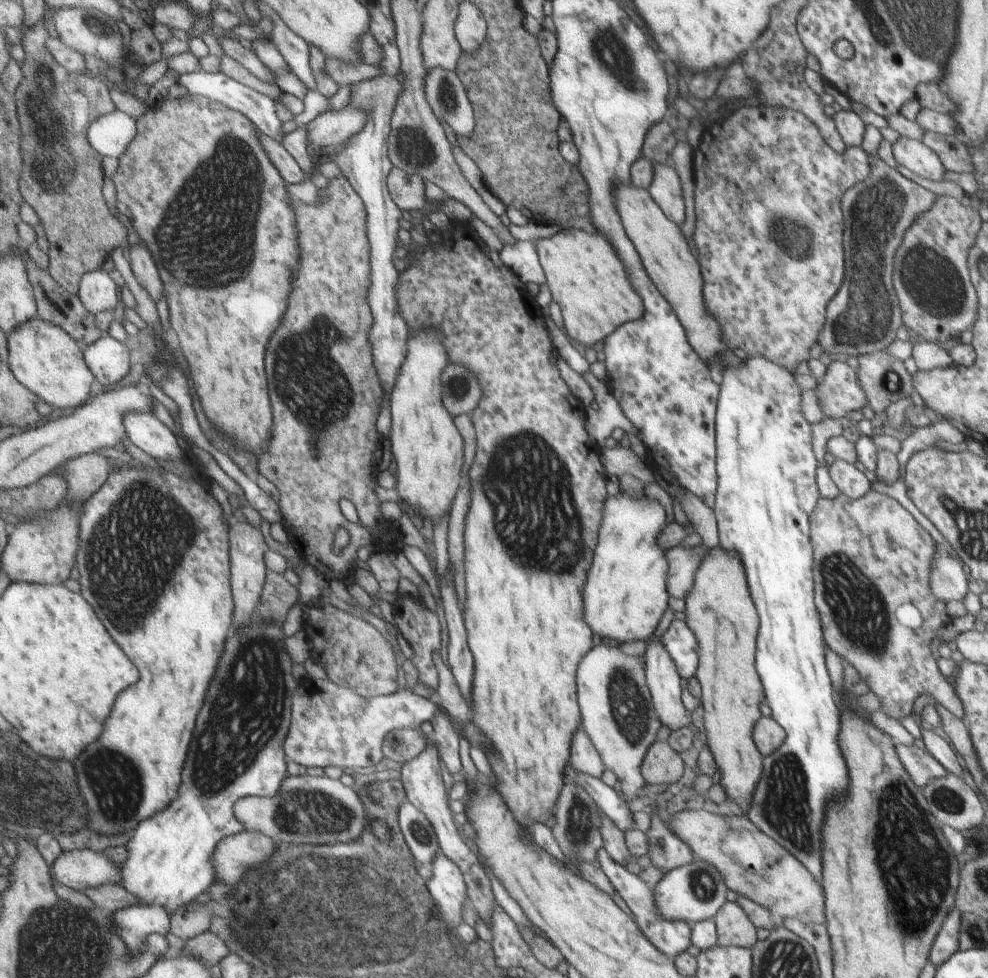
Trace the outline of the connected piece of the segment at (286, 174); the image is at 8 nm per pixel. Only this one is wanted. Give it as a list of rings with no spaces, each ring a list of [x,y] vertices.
[[[259,133],[259,138],[271,162],[274,162],[274,165],[278,167],[287,184],[292,185],[307,180],[308,174],[297,164],[297,160],[287,152],[287,148],[283,148],[283,144],[265,133]]]

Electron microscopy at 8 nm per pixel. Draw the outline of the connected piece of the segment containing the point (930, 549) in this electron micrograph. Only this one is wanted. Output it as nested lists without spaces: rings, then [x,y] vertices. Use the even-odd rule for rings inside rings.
[[[869,489],[861,498],[850,499],[845,495],[838,494],[835,498],[819,500],[815,503],[811,514],[809,514],[809,540],[811,540],[812,557],[813,557],[813,584],[815,584],[815,606],[819,606],[819,618],[823,618],[823,638],[827,638],[827,646],[839,654],[841,658],[845,658],[857,672],[859,676],[869,684],[869,688],[873,690],[873,694],[881,700],[881,706],[885,710],[887,716],[891,718],[897,718],[899,720],[902,716],[909,715],[911,710],[911,704],[913,700],[919,696],[919,694],[929,694],[931,700],[930,703],[944,706],[951,714],[959,717],[962,720],[963,707],[962,701],[958,698],[957,692],[953,692],[953,688],[945,682],[945,677],[939,674],[937,670],[937,664],[935,660],[931,658],[931,652],[929,652],[929,642],[931,638],[935,636],[937,628],[943,624],[943,622],[950,620],[947,616],[947,606],[944,603],[936,601],[931,594],[929,576],[930,576],[930,562],[934,553],[937,549],[935,543],[929,534],[911,518],[911,514],[907,510],[903,510],[897,501],[893,498],[878,493]],[[905,604],[909,604],[911,608],[915,608],[915,604],[923,604],[923,610],[927,612],[927,620],[929,624],[921,624],[921,632],[917,628],[911,628],[911,626],[901,626],[899,620],[897,620],[897,614],[899,614],[899,608],[903,608]]]

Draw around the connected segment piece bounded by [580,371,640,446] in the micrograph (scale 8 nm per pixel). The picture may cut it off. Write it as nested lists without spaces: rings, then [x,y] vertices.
[[[590,371],[580,374],[580,376],[590,386],[591,392],[594,394],[595,406],[597,406],[595,410],[591,407],[587,409],[587,434],[594,438],[599,446],[604,444],[603,440],[610,436],[614,428],[620,428],[626,433],[630,432],[640,439],[634,425],[623,416],[607,383],[597,379]]]

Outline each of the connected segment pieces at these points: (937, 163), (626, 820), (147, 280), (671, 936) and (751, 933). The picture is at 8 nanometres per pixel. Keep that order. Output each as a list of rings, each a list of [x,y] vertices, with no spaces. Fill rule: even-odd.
[[[899,135],[891,144],[895,162],[909,172],[925,178],[925,180],[942,180],[945,171],[938,156],[925,144],[917,139]]]
[[[567,764],[567,770],[563,770],[562,778],[564,784],[578,786],[584,789],[585,794],[597,805],[598,810],[610,818],[622,830],[623,834],[627,829],[633,829],[632,810],[623,804],[617,793],[618,790],[607,786],[601,779],[576,771]]]
[[[141,240],[129,248],[129,264],[137,281],[139,281],[149,294],[157,301],[166,288],[160,275],[156,260],[150,251],[150,248]]]
[[[599,847],[594,852],[594,858],[605,878],[611,883],[612,888],[619,893],[623,902],[631,911],[631,918],[637,923],[638,929],[642,931],[642,934],[650,941],[651,946],[654,946],[671,960],[689,948],[689,945],[691,945],[689,923],[663,919],[654,907],[653,890],[642,879],[630,874],[624,866],[615,862],[603,847]]]
[[[725,902],[712,918],[719,947],[741,947],[750,949],[758,939],[756,928],[749,922],[740,905]]]

